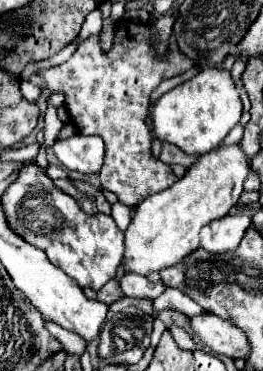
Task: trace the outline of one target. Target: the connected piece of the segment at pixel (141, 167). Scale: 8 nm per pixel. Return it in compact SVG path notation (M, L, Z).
M127 19L125 21L125 41L117 39L109 53L101 51L99 37L93 35L77 47L77 51L71 55L69 61L65 61L63 65L41 71L49 89L65 93L65 107L69 109L69 115L73 119L75 129L81 135L99 135L105 141L105 167L99 173L101 187L107 191L113 191L117 195L119 203L123 203L131 209L135 209L137 203L141 203L149 195L159 193L159 191L167 189L173 181L177 181L177 177L173 175L173 171L167 163L155 161L151 157L153 133L147 129L145 113L149 107L149 95L165 79L165 71L167 71L167 79L169 79L169 77L181 75L193 67L193 63L189 63L189 59L181 59L181 55L177 55L177 47L173 47L173 43L171 43L171 53L167 53L169 61L159 59L155 55L155 51L151 49L151 35L153 33L155 33L153 27Z

